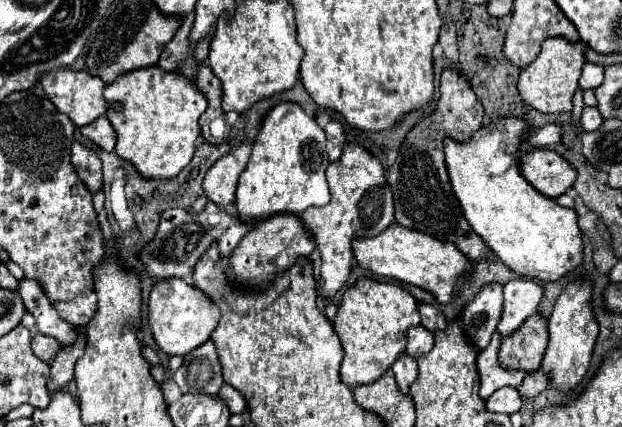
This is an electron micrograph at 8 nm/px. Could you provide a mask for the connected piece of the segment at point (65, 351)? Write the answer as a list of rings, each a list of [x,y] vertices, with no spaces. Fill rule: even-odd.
[[[76,327],[76,341],[74,345],[62,345],[58,353],[54,353],[54,361],[50,361],[50,377],[48,377],[48,391],[62,389],[72,377],[74,377],[74,365],[78,357],[84,353],[84,341],[82,327]]]

